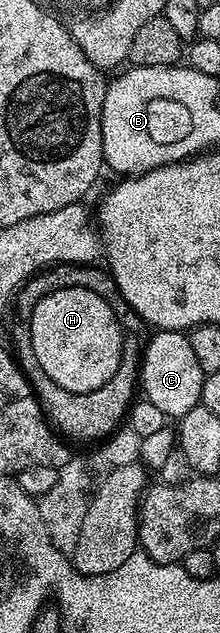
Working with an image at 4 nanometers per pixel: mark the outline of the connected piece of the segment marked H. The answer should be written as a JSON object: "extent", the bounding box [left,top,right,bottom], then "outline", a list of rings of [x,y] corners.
{"extent":[30,286,125,392],"outline":[[[63,286],[60,290],[50,292],[41,298],[30,311],[32,317],[32,347],[34,356],[38,356],[38,364],[62,388],[70,392],[94,392],[94,388],[102,388],[114,372],[118,372],[120,360],[124,357],[125,333],[116,318],[116,313],[92,290],[81,286]]]}

